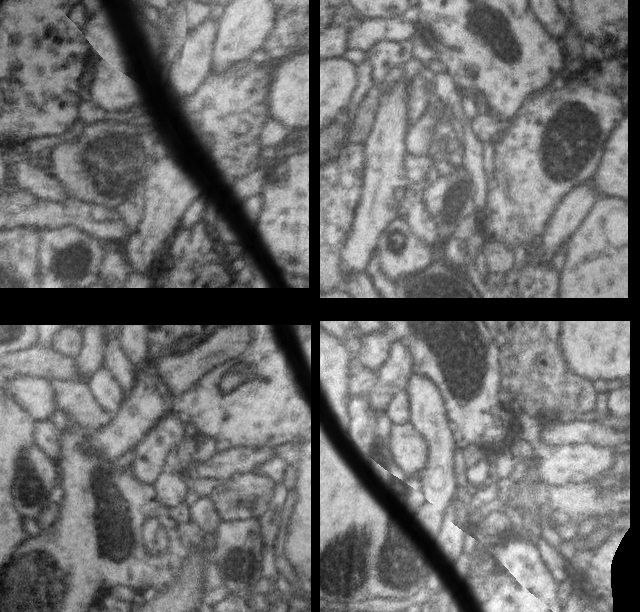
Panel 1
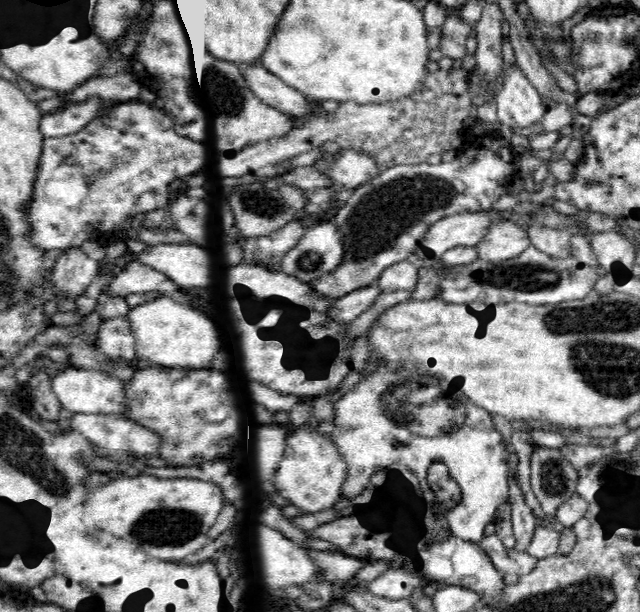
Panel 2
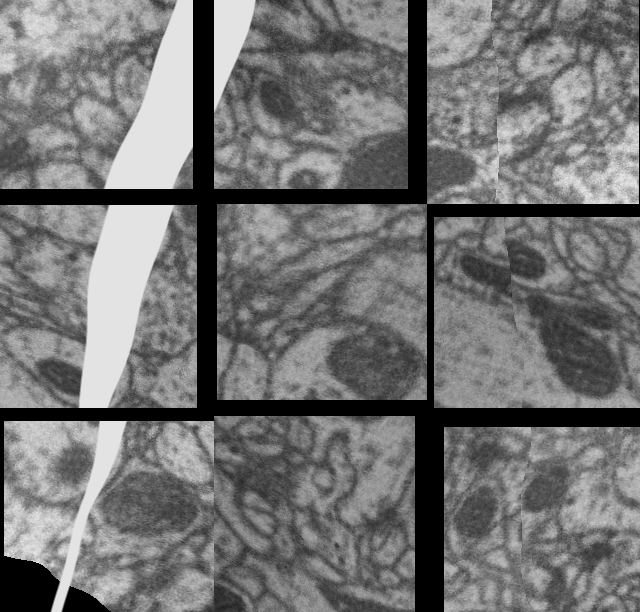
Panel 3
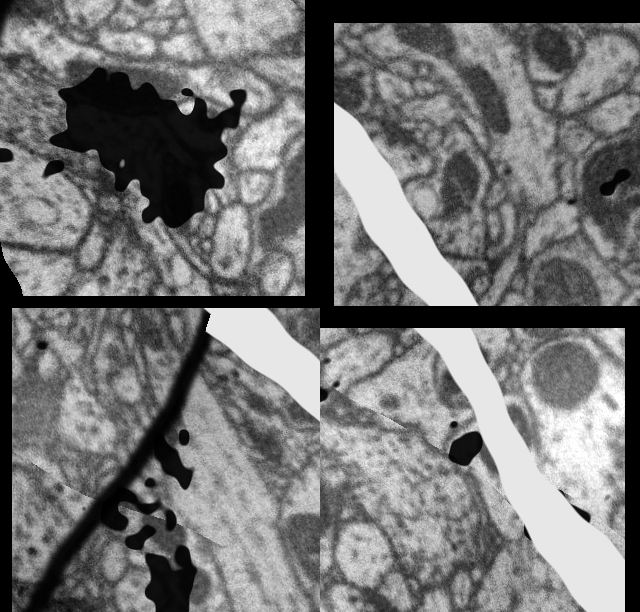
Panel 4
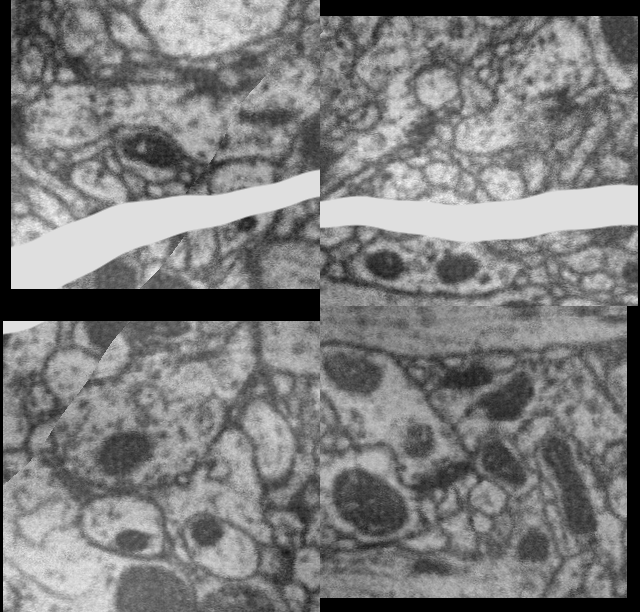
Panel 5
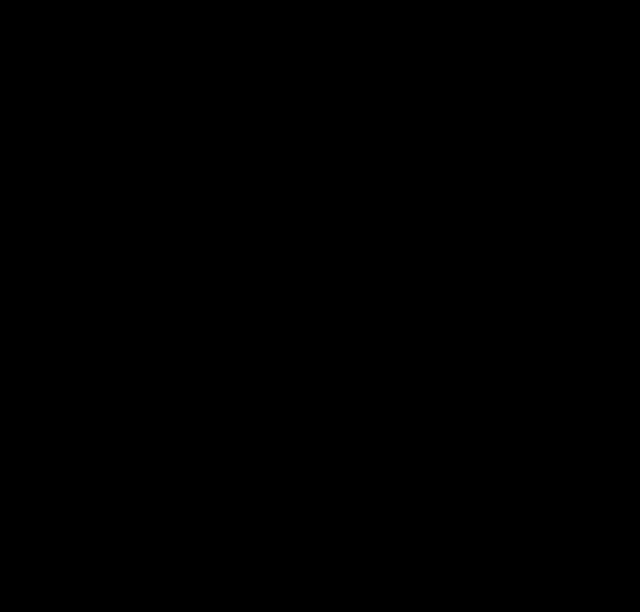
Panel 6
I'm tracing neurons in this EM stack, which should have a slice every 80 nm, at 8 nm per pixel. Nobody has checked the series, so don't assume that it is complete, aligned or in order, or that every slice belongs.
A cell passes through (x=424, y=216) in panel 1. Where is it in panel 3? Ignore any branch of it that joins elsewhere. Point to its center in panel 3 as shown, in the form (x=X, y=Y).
(x=263, y=156)

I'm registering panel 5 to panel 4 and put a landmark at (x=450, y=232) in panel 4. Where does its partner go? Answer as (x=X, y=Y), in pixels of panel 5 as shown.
(x=333, y=481)

